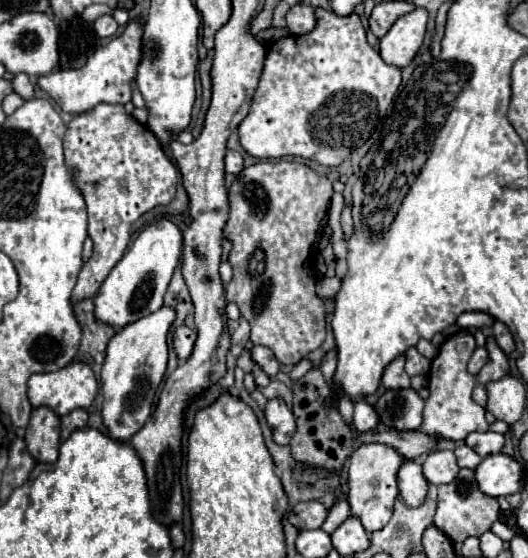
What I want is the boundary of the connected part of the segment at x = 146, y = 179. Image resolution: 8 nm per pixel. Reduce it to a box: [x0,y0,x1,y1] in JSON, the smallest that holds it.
[63,103,177,303]

